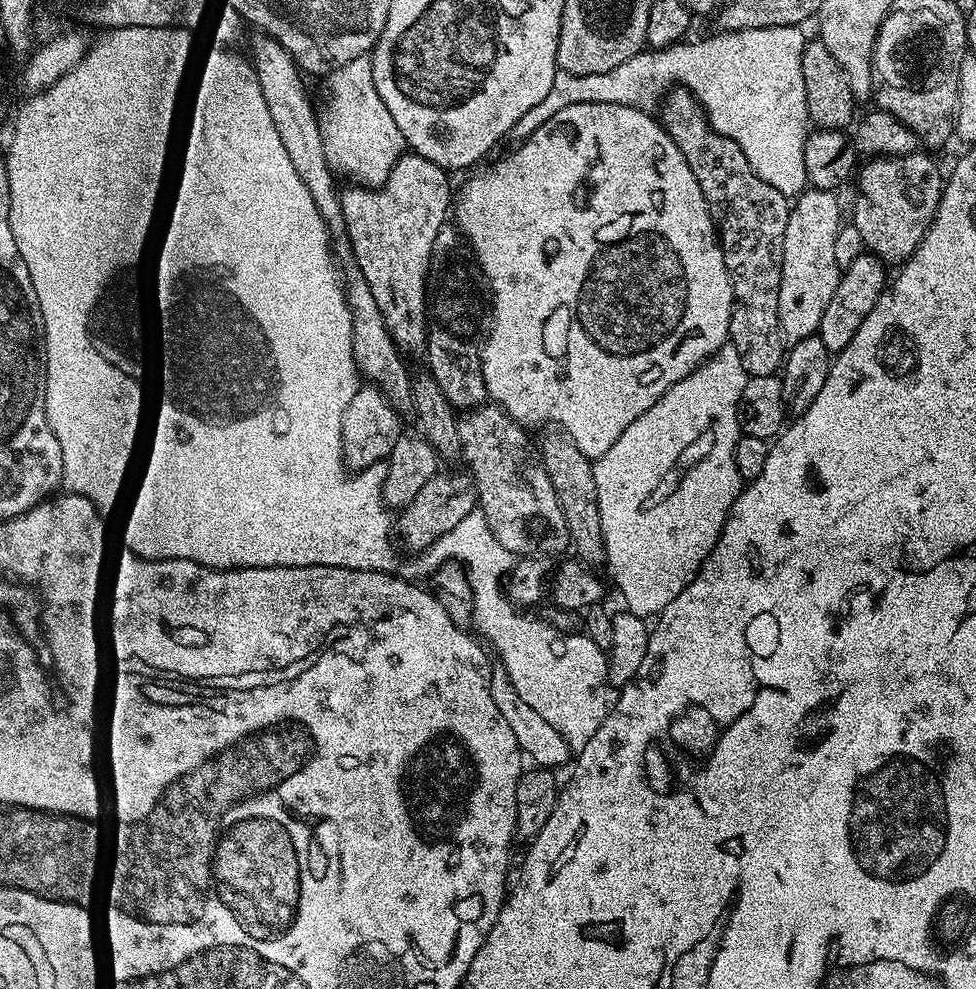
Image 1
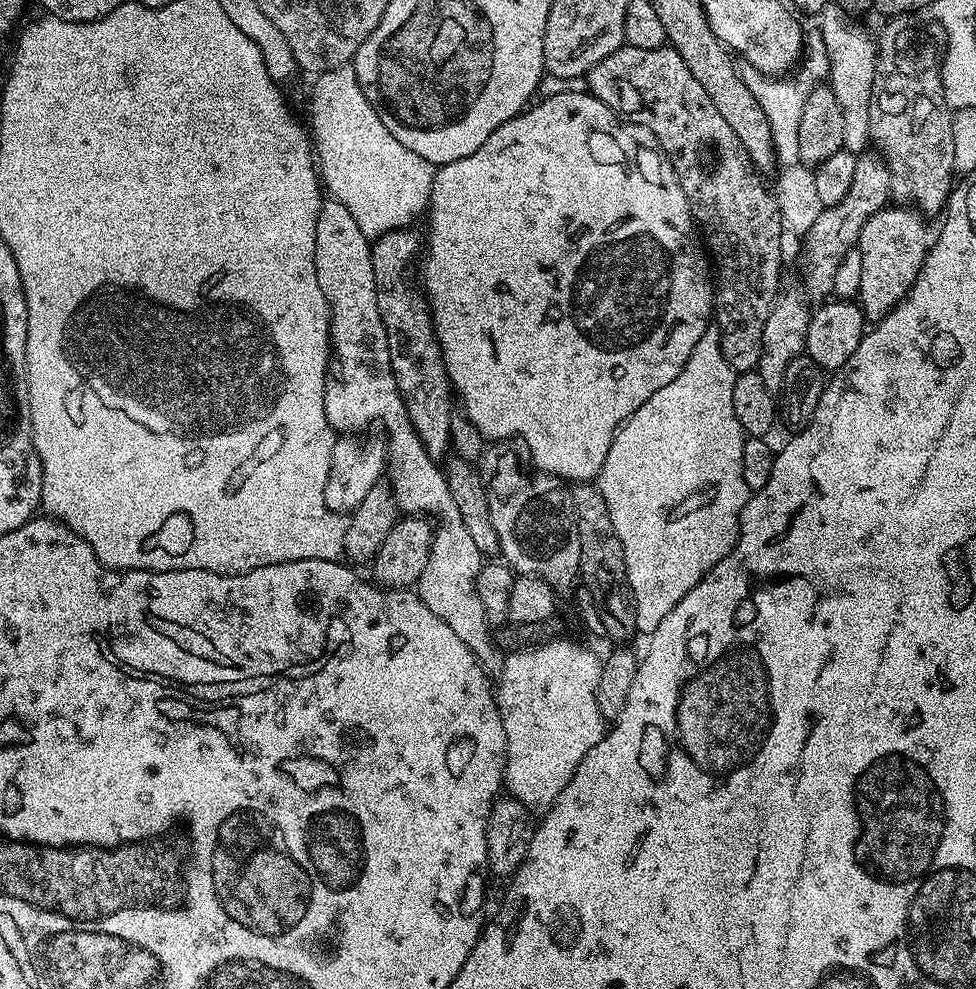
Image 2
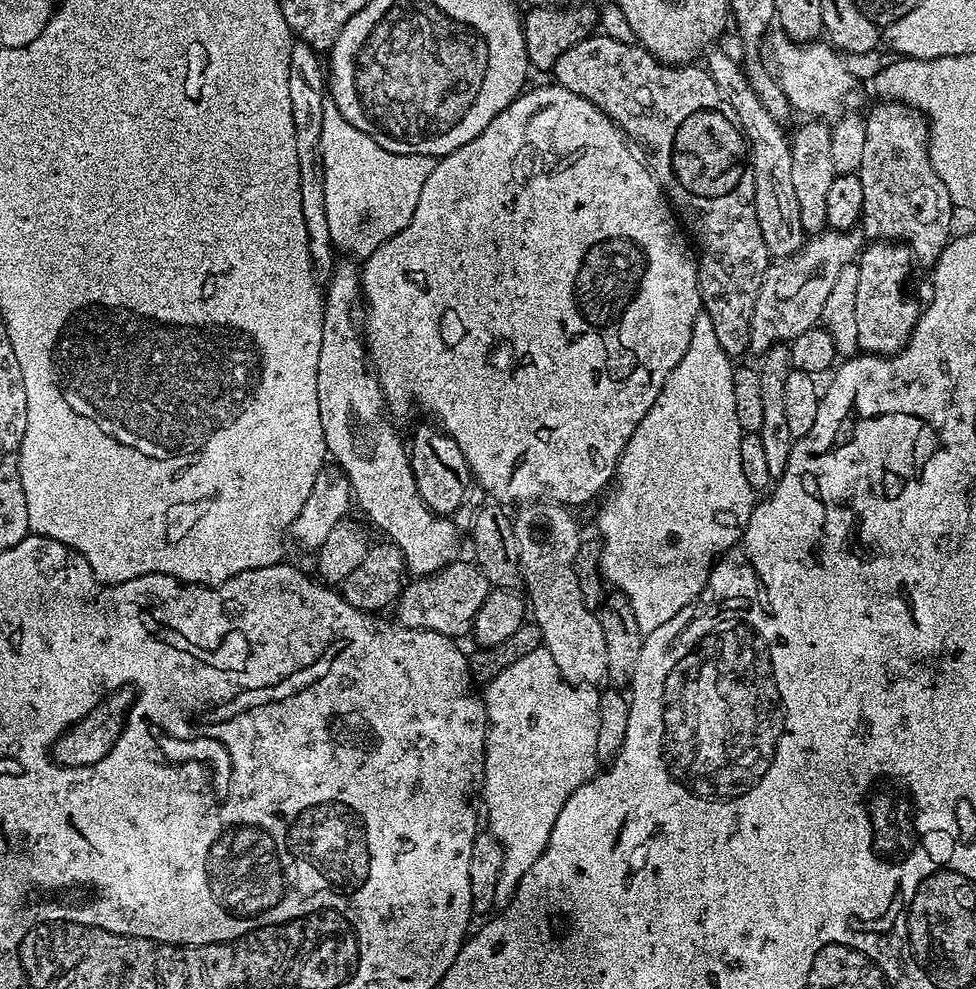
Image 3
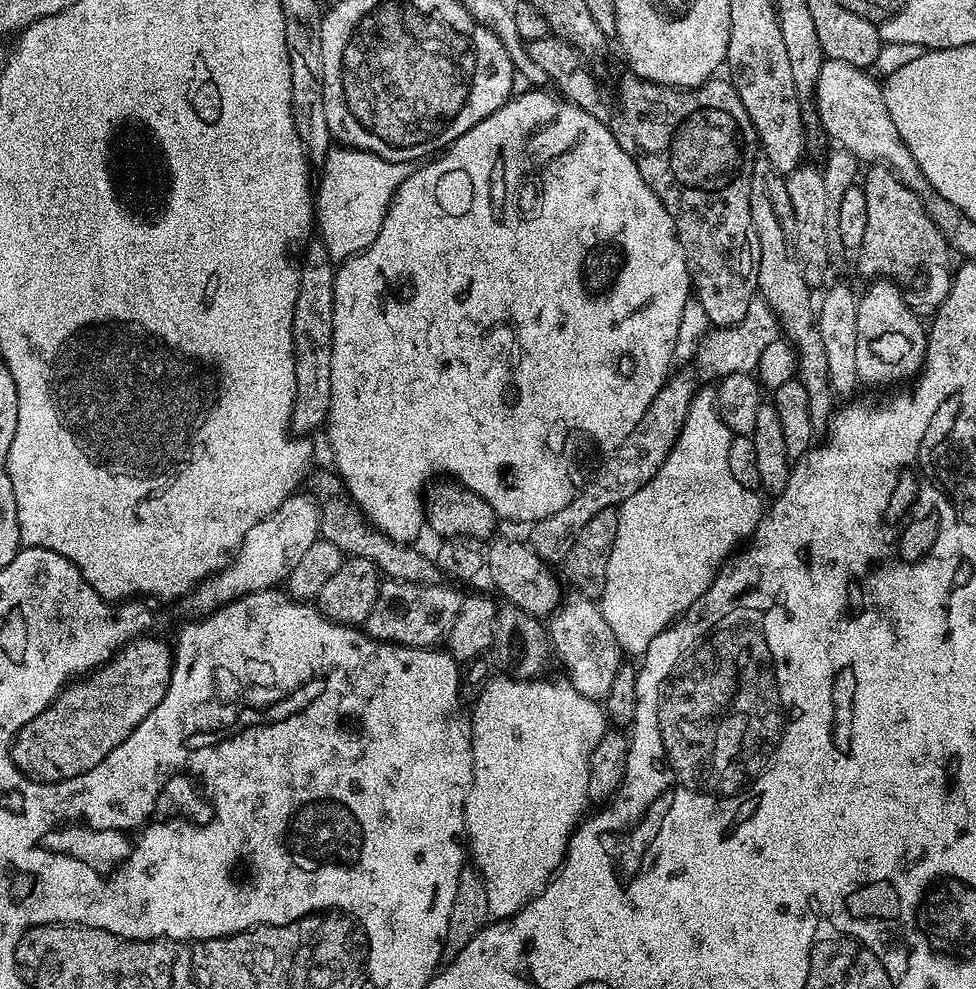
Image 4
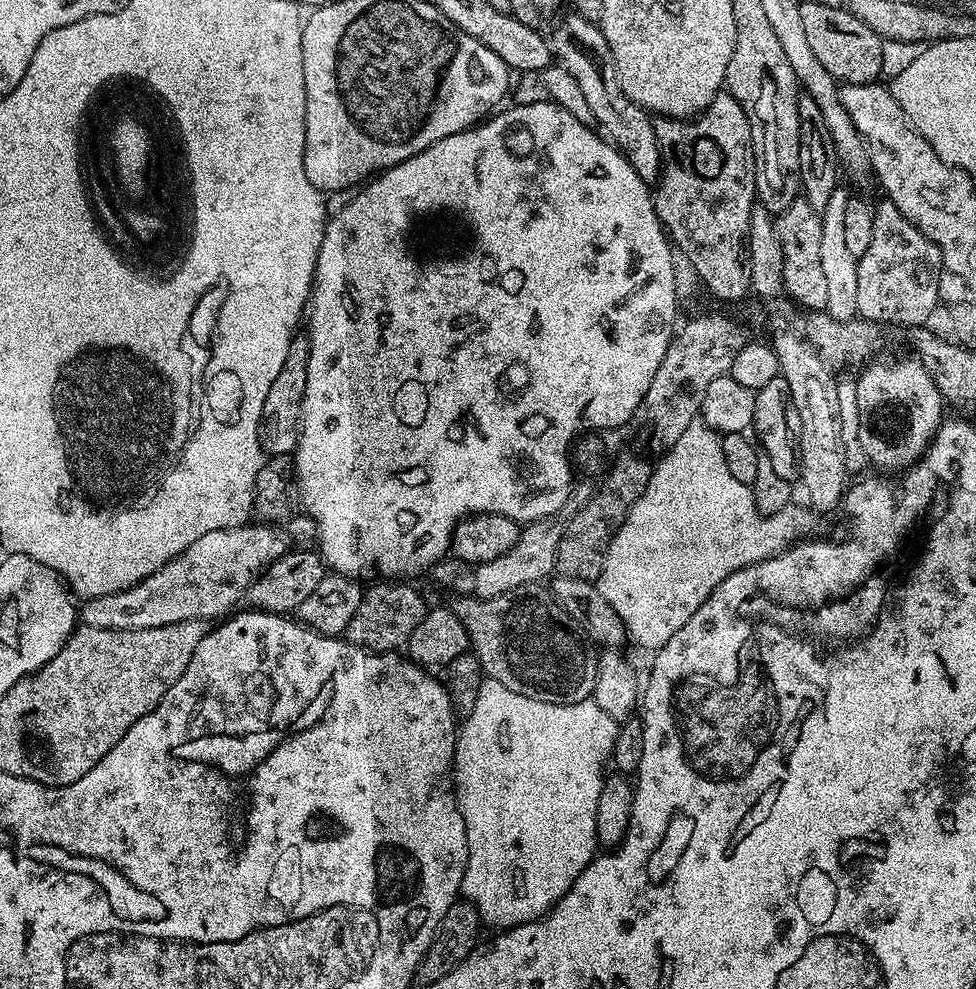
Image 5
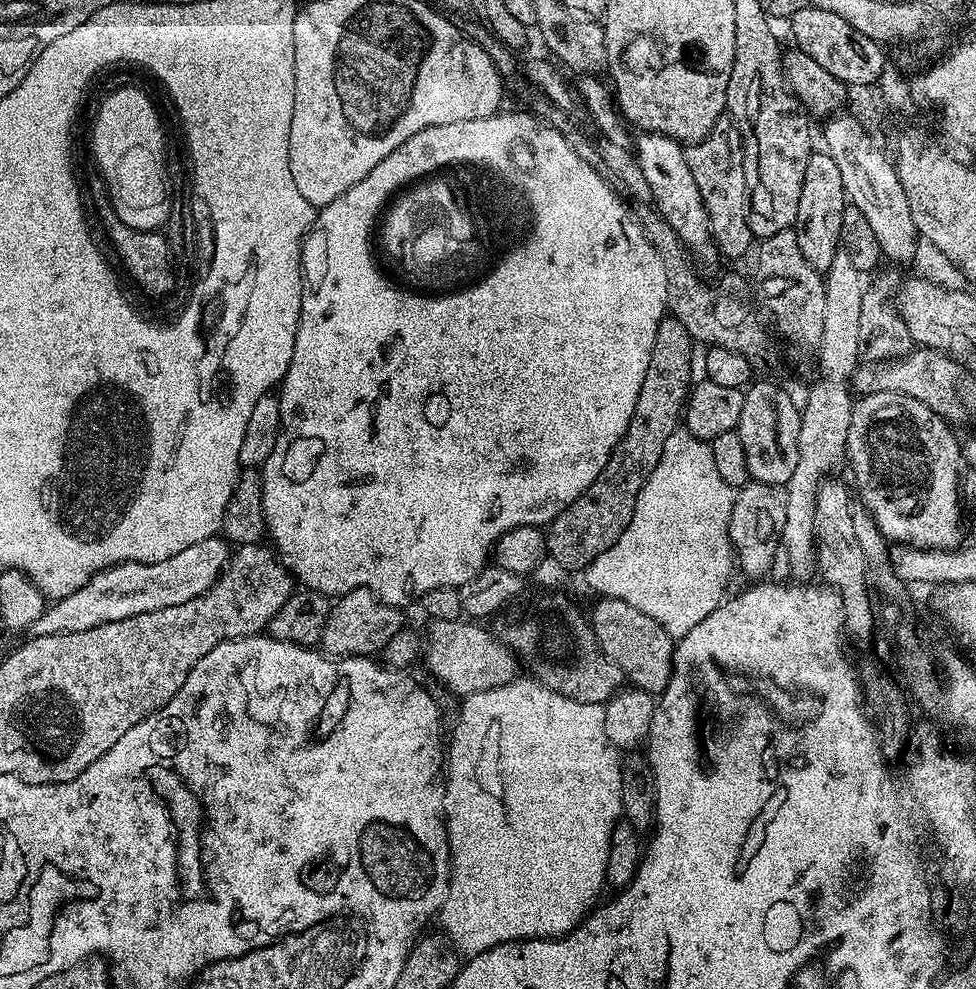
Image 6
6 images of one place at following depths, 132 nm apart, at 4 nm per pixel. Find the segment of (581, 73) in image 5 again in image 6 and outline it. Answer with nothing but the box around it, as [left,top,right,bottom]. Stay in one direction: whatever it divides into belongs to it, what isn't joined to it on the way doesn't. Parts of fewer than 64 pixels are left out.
[634,132,718,264]

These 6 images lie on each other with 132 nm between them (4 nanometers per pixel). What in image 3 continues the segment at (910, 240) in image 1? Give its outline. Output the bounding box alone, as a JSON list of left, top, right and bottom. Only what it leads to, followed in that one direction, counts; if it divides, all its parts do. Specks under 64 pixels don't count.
[854,242,922,356]

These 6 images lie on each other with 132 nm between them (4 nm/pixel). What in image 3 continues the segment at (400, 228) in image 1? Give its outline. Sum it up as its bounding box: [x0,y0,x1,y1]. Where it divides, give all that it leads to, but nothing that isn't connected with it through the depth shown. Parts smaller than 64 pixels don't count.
[410,424,470,517]

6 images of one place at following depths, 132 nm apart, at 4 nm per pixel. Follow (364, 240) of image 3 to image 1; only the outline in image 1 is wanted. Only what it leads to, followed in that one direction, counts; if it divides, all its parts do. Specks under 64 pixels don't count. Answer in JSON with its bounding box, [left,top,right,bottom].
[321,55,407,187]

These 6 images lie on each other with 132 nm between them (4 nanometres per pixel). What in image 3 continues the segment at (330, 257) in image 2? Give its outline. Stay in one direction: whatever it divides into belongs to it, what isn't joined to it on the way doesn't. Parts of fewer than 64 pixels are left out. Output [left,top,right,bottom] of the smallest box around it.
[318,258,458,578]

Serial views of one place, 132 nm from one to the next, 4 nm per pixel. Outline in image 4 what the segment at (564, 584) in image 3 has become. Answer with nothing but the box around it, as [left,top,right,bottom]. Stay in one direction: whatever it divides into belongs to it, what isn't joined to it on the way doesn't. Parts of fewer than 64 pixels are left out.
[546,594,622,702]

